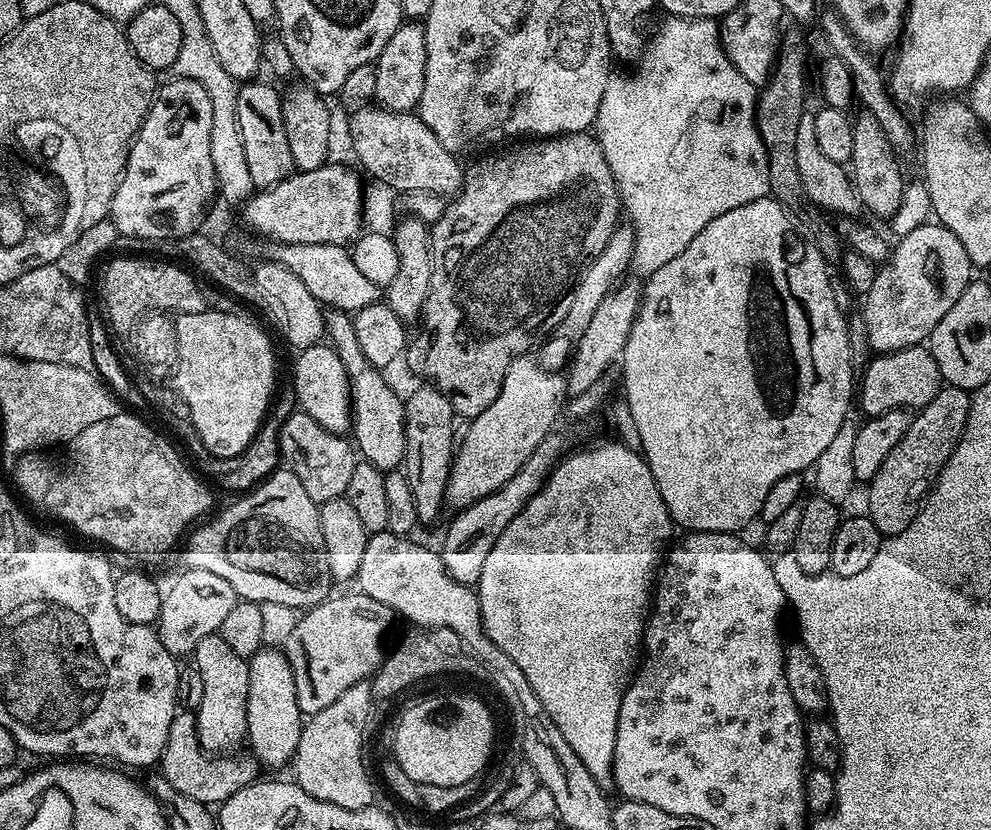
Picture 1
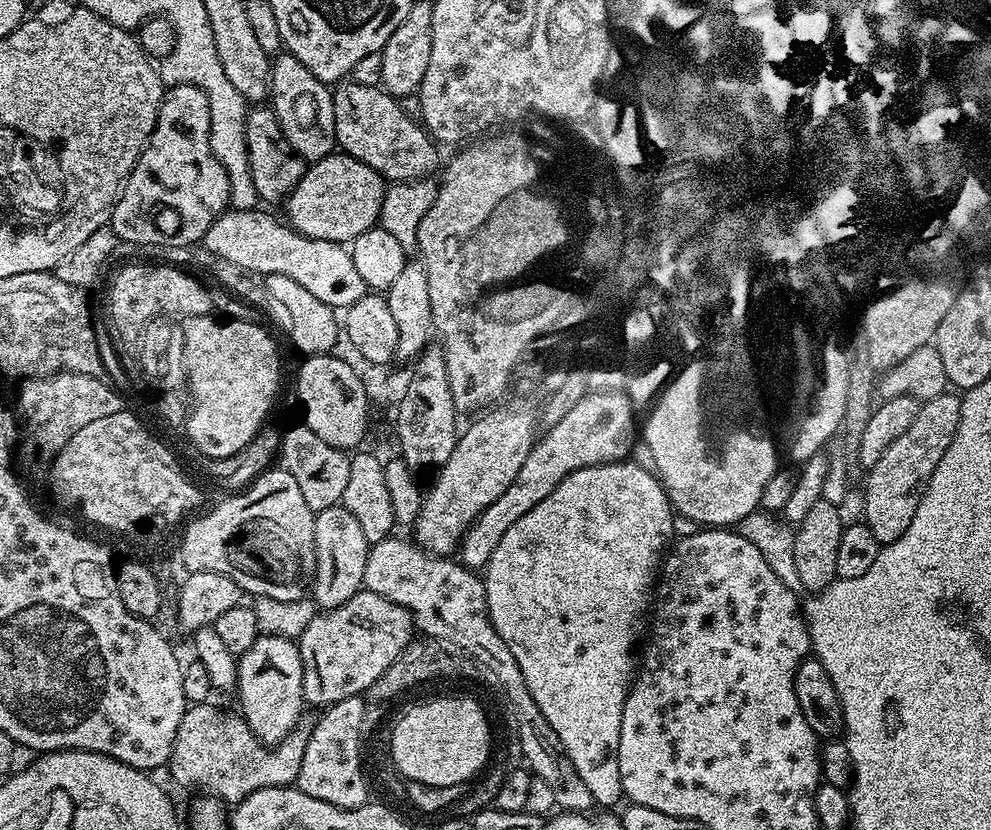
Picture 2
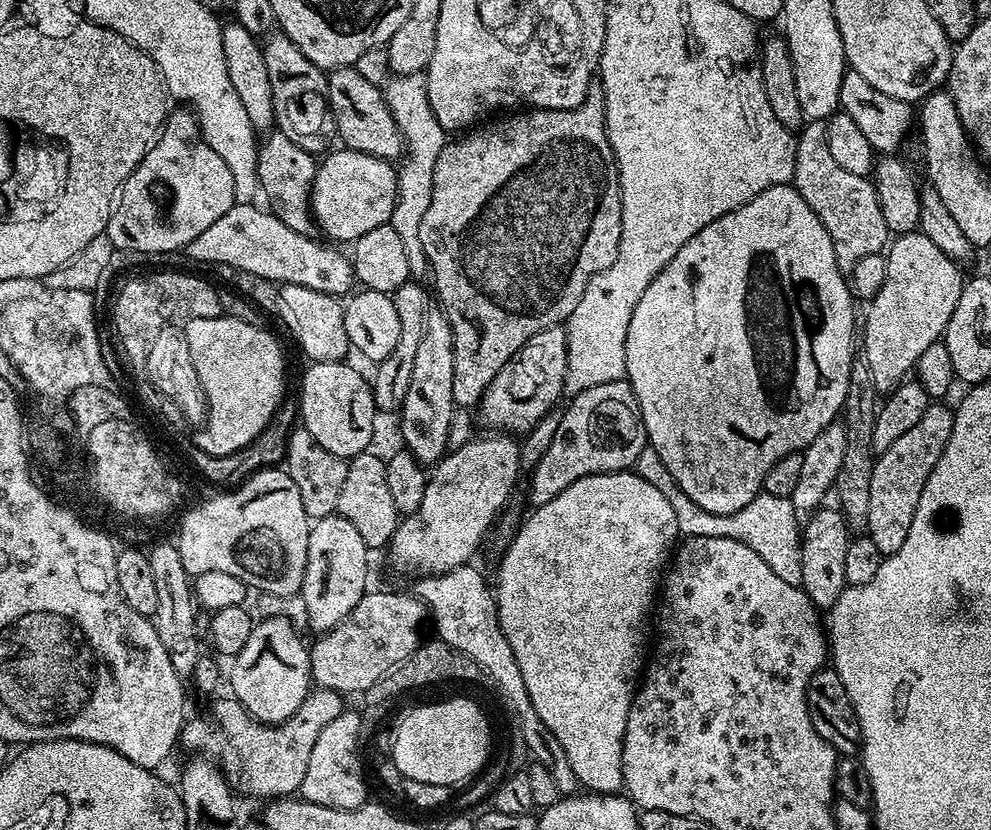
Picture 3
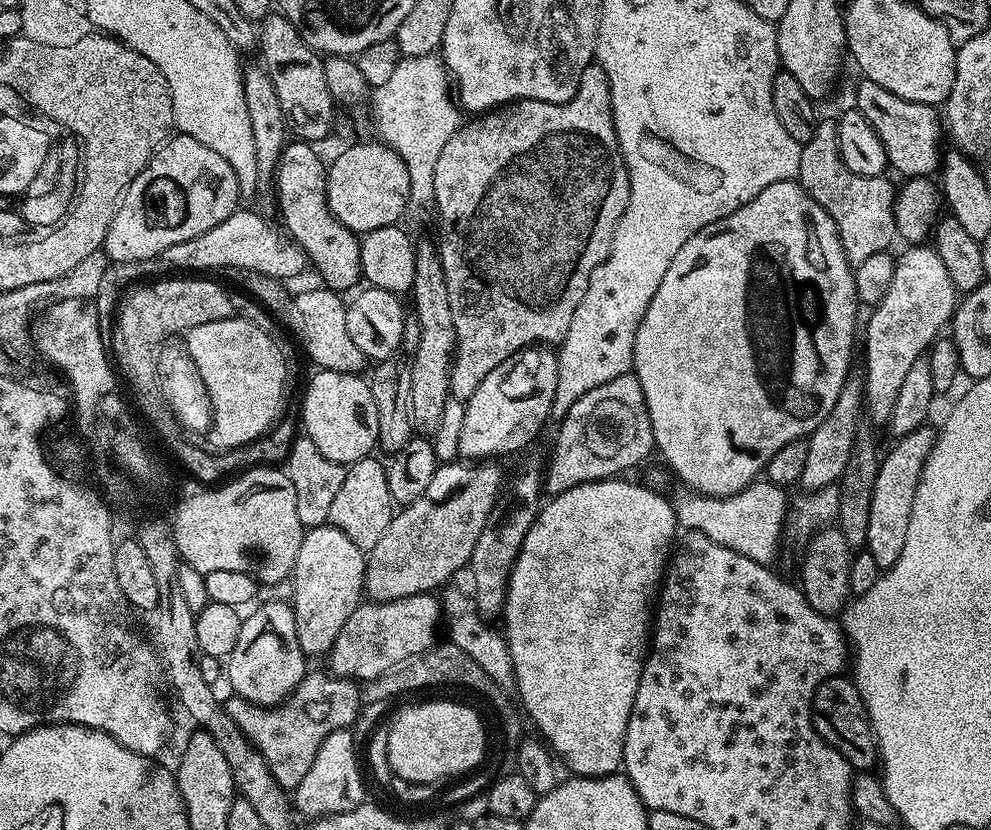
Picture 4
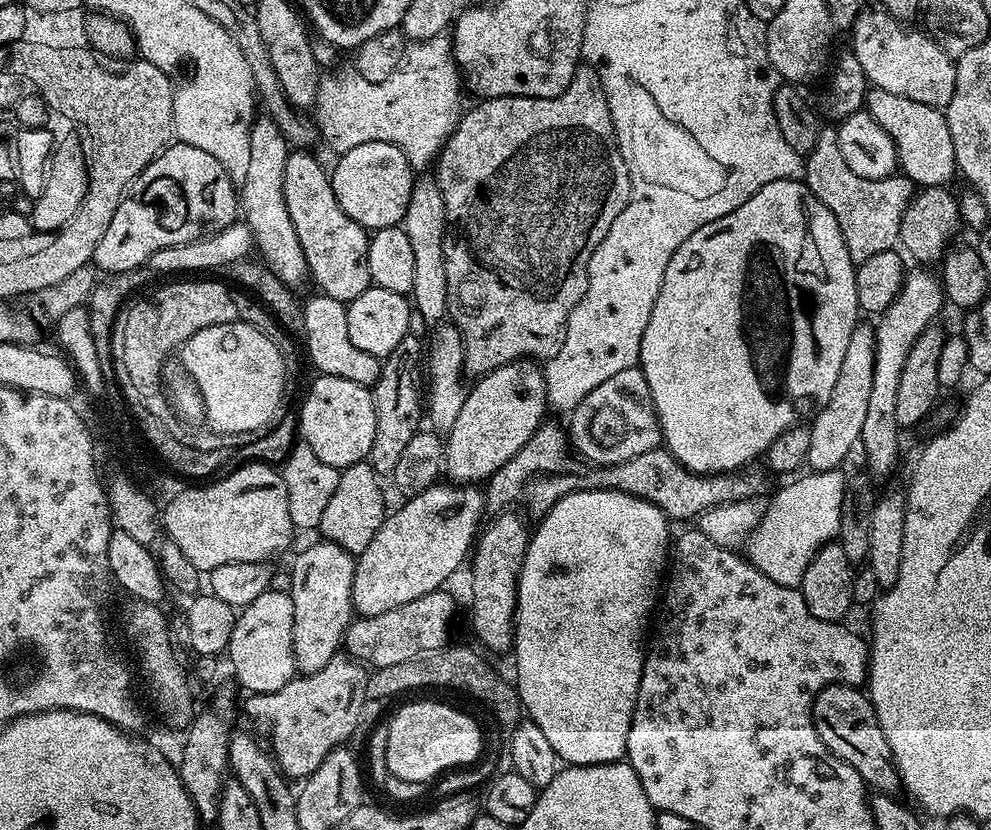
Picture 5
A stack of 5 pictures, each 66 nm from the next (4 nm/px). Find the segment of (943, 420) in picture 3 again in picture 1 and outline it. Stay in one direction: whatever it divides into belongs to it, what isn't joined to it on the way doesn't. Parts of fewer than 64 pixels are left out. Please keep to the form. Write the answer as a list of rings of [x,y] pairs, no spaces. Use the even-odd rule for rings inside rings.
[[[945,385],[941,387],[938,394],[927,403],[927,406],[919,409],[912,419],[911,426],[903,435],[902,441],[891,450],[889,457],[882,462],[881,469],[878,470],[868,487],[868,508],[866,514],[878,527],[881,537],[887,538],[897,536],[906,526],[913,521],[914,517],[921,511],[923,500],[927,497],[935,484],[936,477],[939,476],[945,463],[949,460],[961,434],[964,432],[965,422],[969,416],[969,402],[971,395],[969,391],[958,387]]]

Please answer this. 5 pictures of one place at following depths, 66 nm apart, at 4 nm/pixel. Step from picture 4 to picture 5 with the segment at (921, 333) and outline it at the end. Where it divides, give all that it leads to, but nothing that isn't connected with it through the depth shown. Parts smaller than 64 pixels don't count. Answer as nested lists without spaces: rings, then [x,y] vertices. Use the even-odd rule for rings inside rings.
[[[916,268],[920,270],[912,270],[909,269],[904,275],[904,281],[900,288],[900,292],[894,298],[890,307],[885,309],[884,312],[881,312],[878,316],[878,319],[875,321],[874,327],[876,329],[876,353],[874,354],[874,386],[870,386],[870,399],[867,404],[866,409],[866,419],[862,422],[862,434],[860,435],[860,444],[862,445],[862,449],[864,448],[864,460],[868,463],[867,471],[871,473],[873,477],[876,476],[888,476],[892,471],[896,468],[896,463],[900,460],[900,435],[902,435],[902,429],[900,427],[900,423],[896,420],[898,418],[897,407],[898,407],[898,381],[902,378],[902,366],[906,366],[906,354],[910,354],[910,346],[914,346],[914,342],[918,342],[918,338],[927,330],[927,328],[933,327],[936,315],[940,312],[940,307],[946,304],[946,297],[943,292],[943,287],[939,282],[939,279],[934,275],[934,277],[924,271],[927,269],[924,268]]]

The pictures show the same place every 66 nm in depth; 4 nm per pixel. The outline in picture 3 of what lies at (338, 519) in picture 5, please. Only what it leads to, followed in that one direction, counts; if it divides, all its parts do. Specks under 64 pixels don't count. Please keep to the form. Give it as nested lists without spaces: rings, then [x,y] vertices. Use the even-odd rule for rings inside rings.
[[[360,452],[348,460],[346,482],[342,482],[342,494],[338,494],[336,507],[336,512],[358,529],[358,534],[362,534],[362,542],[366,542],[372,550],[383,549],[391,544],[398,523],[398,513],[386,483],[385,457],[375,456],[374,452]]]

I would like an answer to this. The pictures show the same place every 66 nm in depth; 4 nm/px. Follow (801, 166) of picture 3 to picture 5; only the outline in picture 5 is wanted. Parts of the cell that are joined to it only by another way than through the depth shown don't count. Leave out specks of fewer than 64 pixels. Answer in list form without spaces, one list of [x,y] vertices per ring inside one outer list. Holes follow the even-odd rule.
[[[824,126],[820,129],[814,150],[810,150],[805,159],[803,181],[814,198],[834,214],[853,264],[860,265],[874,254],[897,247],[900,219],[914,195],[914,185],[908,176],[893,174],[875,180],[854,174],[854,170],[846,166],[846,158],[842,158],[833,129]]]

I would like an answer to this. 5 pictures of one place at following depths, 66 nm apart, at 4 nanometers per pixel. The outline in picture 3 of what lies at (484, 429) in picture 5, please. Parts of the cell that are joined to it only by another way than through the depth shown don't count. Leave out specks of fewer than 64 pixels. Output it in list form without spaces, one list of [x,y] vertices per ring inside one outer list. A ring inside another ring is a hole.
[[[534,334],[524,343],[520,351],[513,354],[502,373],[502,384],[508,392],[516,391],[517,400],[496,400],[495,391],[484,393],[478,405],[478,420],[489,424],[489,429],[504,434],[523,434],[529,432],[547,412],[553,411],[565,395],[564,379],[568,373],[568,349],[563,335]]]

